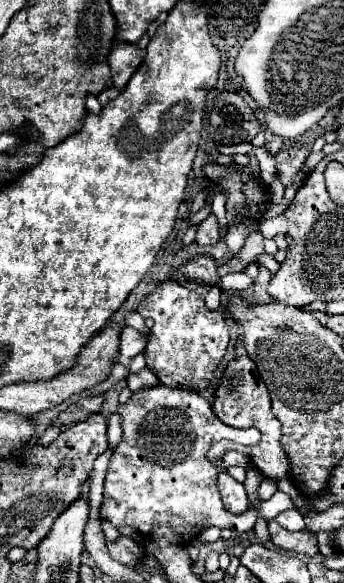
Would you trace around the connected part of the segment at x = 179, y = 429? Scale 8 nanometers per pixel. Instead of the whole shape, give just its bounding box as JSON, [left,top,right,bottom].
[100,385,294,545]

